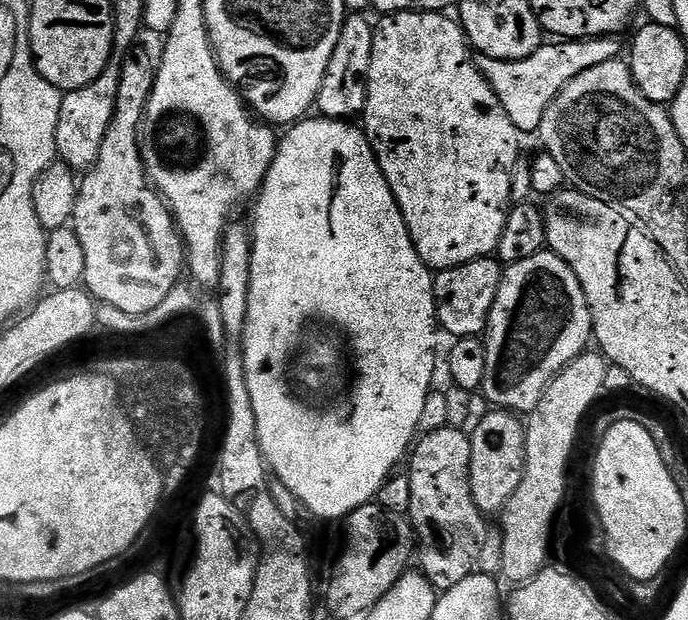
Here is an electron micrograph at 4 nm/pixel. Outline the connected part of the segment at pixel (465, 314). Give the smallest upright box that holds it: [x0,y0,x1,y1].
[432,256,502,338]

